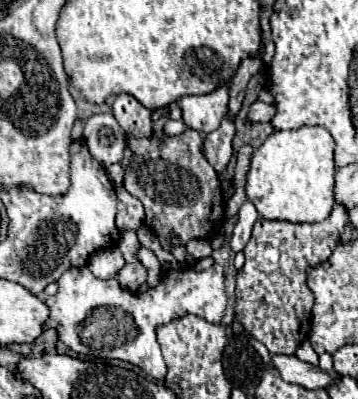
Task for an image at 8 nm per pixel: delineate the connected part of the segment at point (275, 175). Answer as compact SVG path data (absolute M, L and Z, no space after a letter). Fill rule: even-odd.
M301 126L289 132L273 132L253 154L247 172L247 198L265 220L323 222L333 200L333 148L335 142L323 126Z

